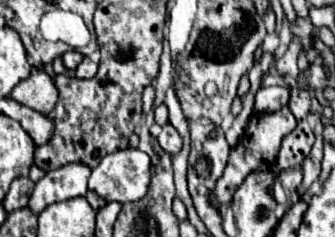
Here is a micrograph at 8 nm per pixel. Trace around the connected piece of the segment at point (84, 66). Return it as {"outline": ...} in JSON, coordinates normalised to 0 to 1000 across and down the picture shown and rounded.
{"outline":[[[248,241],[248,257],[224,291],[224,316],[236,333],[272,333],[272,325],[284,325],[284,308],[290,308],[290,266],[278,266],[266,241]]]}

